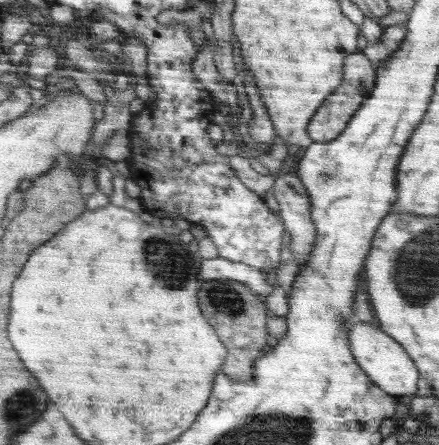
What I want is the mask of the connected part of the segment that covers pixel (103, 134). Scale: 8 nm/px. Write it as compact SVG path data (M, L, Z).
M131 80L126 89L115 89L115 92L106 90L104 116L95 124L94 134L91 135L91 141L96 148L102 148L114 130L128 129L130 126L130 120L134 114L130 112L129 104L135 97L134 85L135 83Z

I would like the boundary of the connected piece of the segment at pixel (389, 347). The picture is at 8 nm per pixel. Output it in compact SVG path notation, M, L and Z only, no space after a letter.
M357 320L352 326L349 340L355 360L376 386L396 398L411 399L417 396L420 370L414 366L411 356L408 356L394 337L383 332L375 322Z

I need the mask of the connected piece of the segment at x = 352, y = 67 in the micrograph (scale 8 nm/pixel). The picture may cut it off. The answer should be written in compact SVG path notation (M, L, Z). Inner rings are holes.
M354 53L352 56L348 56L348 72L344 72L344 88L340 88L340 92L334 92L332 96L328 96L328 104L324 104L324 108L320 108L320 112L316 112L316 120L312 120L312 124L308 126L307 133L312 136L313 142L328 142L338 138L342 130L348 126L354 112L362 106L366 96L372 92L375 82L376 72L370 64L370 59L364 53Z

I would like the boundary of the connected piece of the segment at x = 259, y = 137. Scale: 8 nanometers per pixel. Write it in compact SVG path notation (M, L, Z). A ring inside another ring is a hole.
M246 76L244 86L246 86L246 93L250 96L250 108L253 110L253 117L248 123L248 132L252 136L252 140L256 140L256 144L268 144L268 142L278 141L275 128L272 126L272 120L268 118L268 112L260 104L254 80L250 76Z

